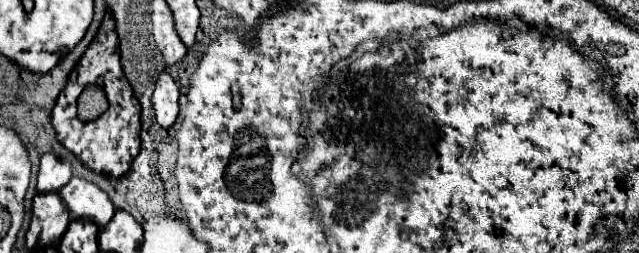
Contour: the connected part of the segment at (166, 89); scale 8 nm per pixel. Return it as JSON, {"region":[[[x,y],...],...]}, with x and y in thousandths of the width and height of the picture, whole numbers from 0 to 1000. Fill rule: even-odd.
{"region":[[[250,289],[250,304],[244,312],[238,407],[244,431],[244,470],[257,510],[269,502],[279,462],[279,383],[282,383],[282,352],[275,320],[263,289]]]}

